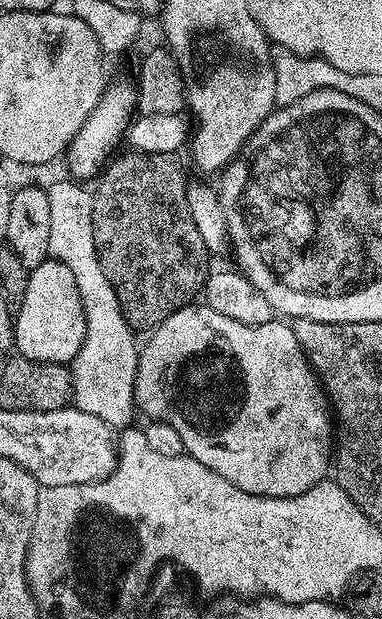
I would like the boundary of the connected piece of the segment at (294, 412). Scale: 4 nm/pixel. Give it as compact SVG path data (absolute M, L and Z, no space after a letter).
M186 303L168 314L161 323L149 334L150 337L141 346L138 355L138 370L134 380L134 396L139 410L147 413L147 418L163 421L168 427L173 427L184 439L184 447L189 456L195 457L204 467L216 471L228 483L240 487L240 491L248 491L252 495L261 497L299 497L310 489L314 489L321 481L327 480L328 470L332 465L332 409L328 404L326 390L322 388L309 361L290 329L289 324L275 319L263 325L249 325L236 323L236 319L228 319L220 315L220 311L212 311L204 303Z

